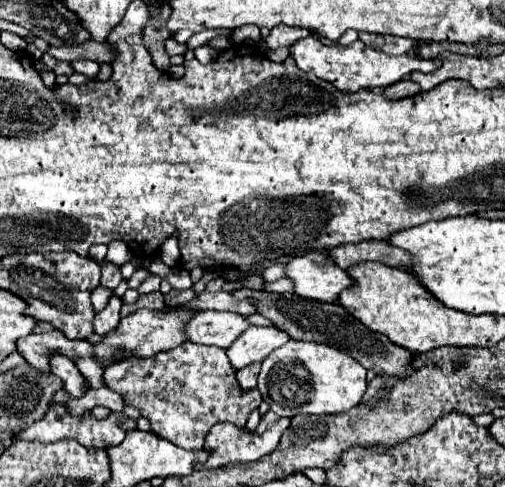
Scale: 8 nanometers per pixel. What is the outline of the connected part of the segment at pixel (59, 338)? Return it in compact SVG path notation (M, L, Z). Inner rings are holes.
M51 330L45 334L31 334L17 342L17 352L25 356L25 360L43 374L51 374L49 360L53 354L65 354L71 358L95 358L91 354L95 346L87 340L69 340L67 336L59 334L59 330Z

